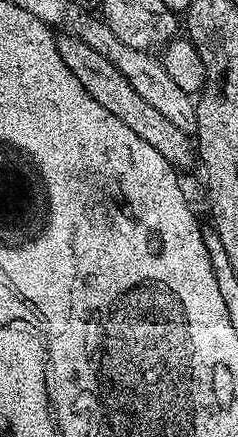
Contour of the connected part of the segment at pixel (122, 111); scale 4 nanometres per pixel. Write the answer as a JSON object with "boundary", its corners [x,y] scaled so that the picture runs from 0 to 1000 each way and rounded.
{"boundary":[[[244,80],[235,96],[248,133],[265,133],[282,160],[298,160],[298,169],[315,169],[315,178],[332,178],[332,197],[349,197],[349,206],[366,206],[366,215],[382,215],[382,224],[399,224],[399,233],[416,233],[416,243],[433,243],[433,252],[483,261],[483,270],[500,270],[500,279],[517,279],[517,288],[567,297],[567,307],[584,307],[584,316],[601,316],[601,325],[618,325],[618,334],[651,334],[651,343],[668,343],[668,352],[685,352],[685,362],[702,362],[702,371],[731,384],[773,389],[773,384],[803,382],[807,375],[815,382],[819,330],[798,304],[752,297],[752,288],[702,279],[702,270],[685,270],[685,261],[668,261],[668,252],[651,252],[651,243],[613,233],[555,201],[550,188],[534,188],[534,178],[517,178],[517,169],[500,169],[500,160],[483,160],[483,151],[466,151],[466,142],[450,142],[450,133],[433,133],[433,124],[382,114],[382,105],[366,105],[366,96],[311,82]]]}

